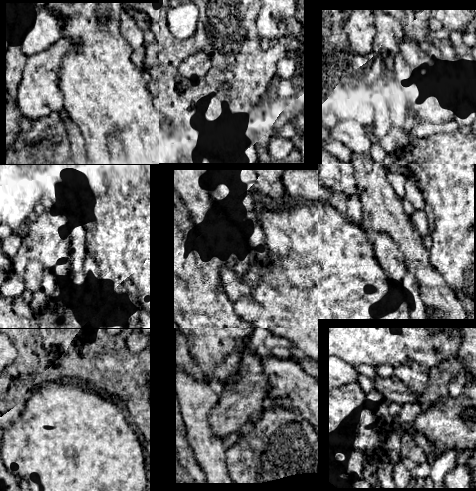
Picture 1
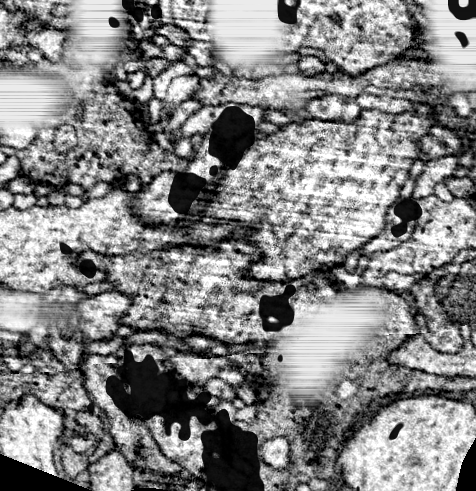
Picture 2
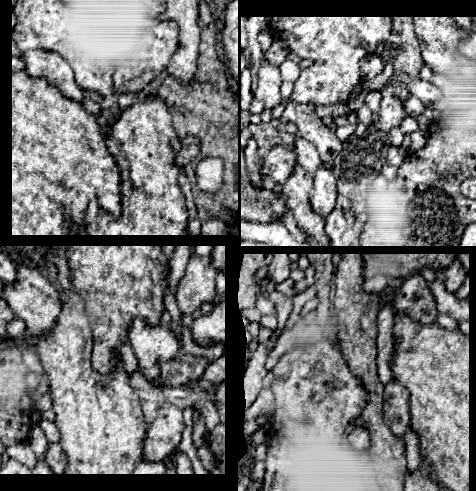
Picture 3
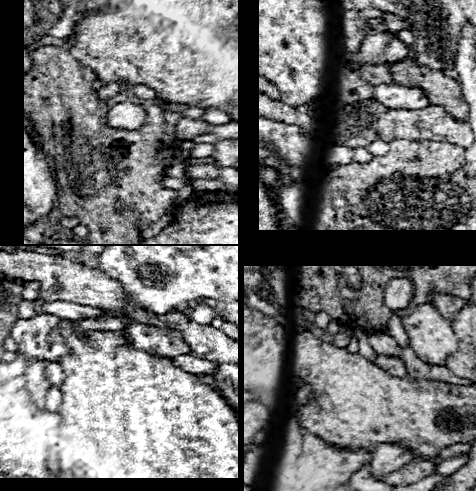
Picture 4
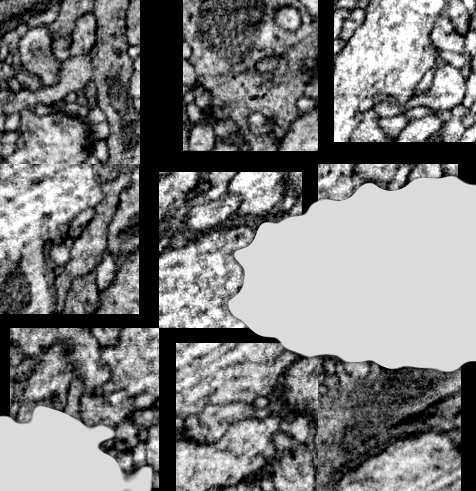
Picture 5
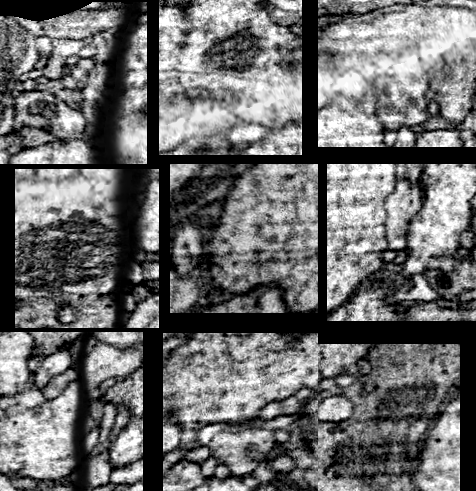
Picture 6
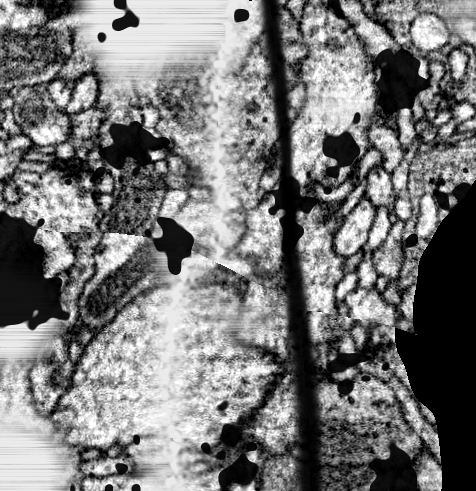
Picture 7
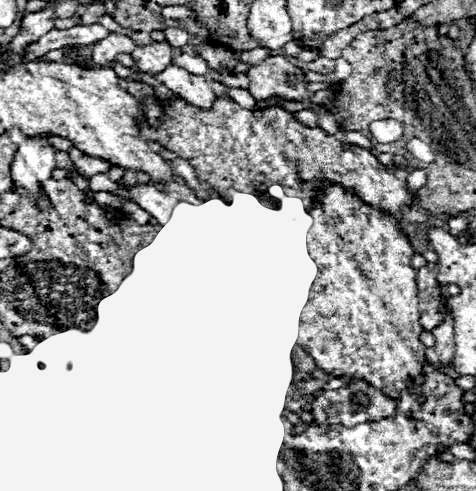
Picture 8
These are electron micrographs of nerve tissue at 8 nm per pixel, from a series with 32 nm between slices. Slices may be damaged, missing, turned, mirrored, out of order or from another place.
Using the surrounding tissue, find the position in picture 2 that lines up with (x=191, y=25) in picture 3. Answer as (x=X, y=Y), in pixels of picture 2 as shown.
(x=457, y=369)

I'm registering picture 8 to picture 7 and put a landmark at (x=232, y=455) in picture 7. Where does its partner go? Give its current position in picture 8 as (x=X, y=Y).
(x=418, y=234)

